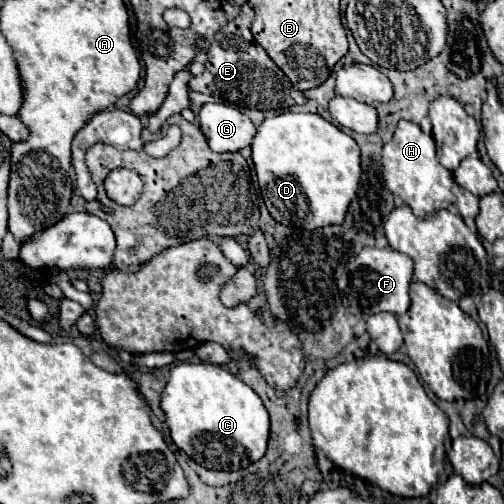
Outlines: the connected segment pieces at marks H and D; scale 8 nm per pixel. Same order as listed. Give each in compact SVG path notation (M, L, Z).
M404 119L398 121L392 141L384 145L382 165L384 165L386 187L394 195L398 195L404 203L408 203L414 215L424 217L428 213L448 209L454 203L454 195L450 191L454 185L452 173L438 163L432 135L424 133L416 123Z
M280 113L266 117L252 141L252 161L256 169L262 199L276 223L298 225L302 229L320 229L326 225L340 225L346 217L348 205L356 197L360 181L360 149L356 141L340 131L330 121L314 113Z

